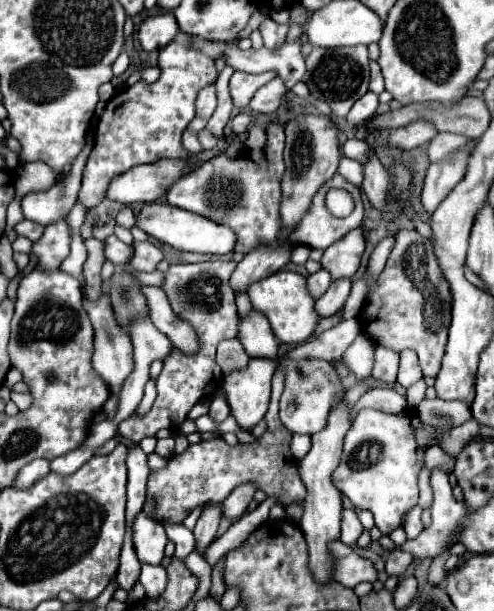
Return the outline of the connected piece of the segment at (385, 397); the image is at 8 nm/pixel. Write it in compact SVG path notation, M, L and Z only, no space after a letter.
M376 387L362 395L355 404L351 412L352 420L357 416L359 410L369 405L372 405L374 409L393 414L402 413L409 409L406 398L395 390Z

